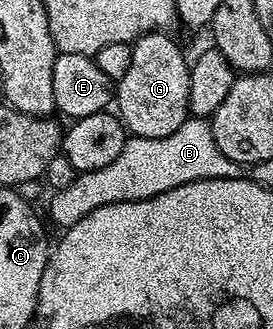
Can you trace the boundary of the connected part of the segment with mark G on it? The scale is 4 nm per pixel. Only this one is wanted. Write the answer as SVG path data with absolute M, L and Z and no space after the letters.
M167 31L142 33L135 38L131 45L131 58L129 59L129 71L117 83L117 116L126 127L132 137L144 137L145 139L165 139L165 135L173 135L181 123L185 123L190 114L189 107L189 75L191 66L189 57L179 50L177 42L171 38Z

